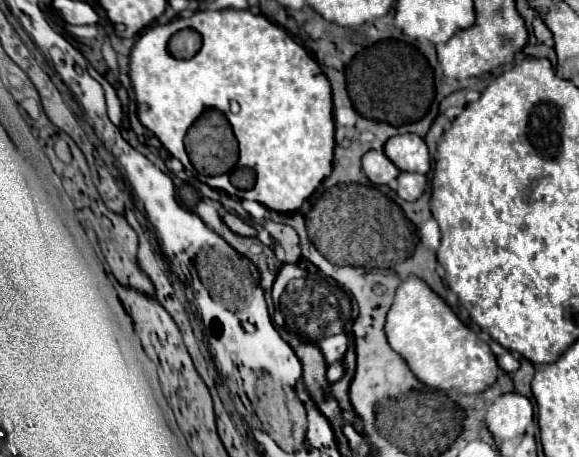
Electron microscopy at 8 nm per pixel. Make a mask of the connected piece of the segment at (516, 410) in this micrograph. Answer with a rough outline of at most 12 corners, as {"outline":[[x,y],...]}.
{"outline":[[520,393],[486,411],[494,441],[522,437],[534,407]]}

